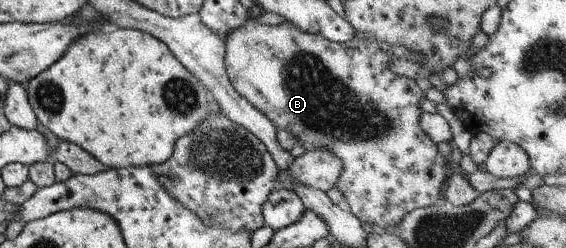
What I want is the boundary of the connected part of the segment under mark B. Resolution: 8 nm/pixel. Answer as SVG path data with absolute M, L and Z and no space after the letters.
M248 19L244 24L222 37L225 37L223 63L232 88L256 110L259 110L276 128L281 128L283 131L294 135L297 142L306 151L315 148L328 149L329 152L333 152L342 161L343 167L334 187L344 195L349 211L360 222L366 222L371 226L382 226L382 228L386 228L386 226L396 227L400 219L411 210L432 206L441 199L442 188L447 178L444 163L448 158L438 153L436 143L426 136L426 133L419 128L417 123L417 116L420 112L417 103L419 103L420 99L424 99L423 91L419 90L414 79L394 74L396 66L389 67L389 64L393 65L393 63L396 64L396 62L400 61L400 50L404 46L378 41L370 42L356 38L343 43L335 43L326 40L323 36L299 31L286 22L269 26L252 22L252 19Z

